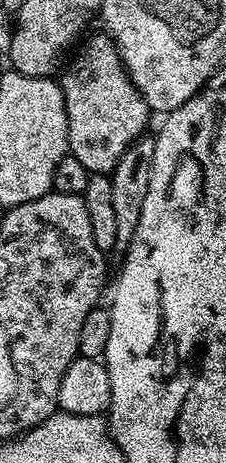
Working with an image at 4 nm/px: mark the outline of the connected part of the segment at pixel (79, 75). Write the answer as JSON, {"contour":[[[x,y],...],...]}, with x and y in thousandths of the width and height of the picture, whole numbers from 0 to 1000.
{"contour":[[[434,71],[350,110],[350,121],[296,145],[296,156],[270,168],[279,207],[288,210],[288,244],[305,261],[305,330],[376,356],[407,378],[465,378],[504,369],[535,339],[571,324],[580,311],[637,289],[650,274],[659,233],[633,214],[633,203],[597,190],[588,175],[544,147],[544,134],[509,91],[469,73]]]}

